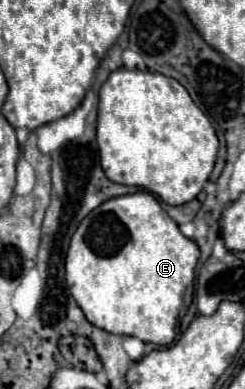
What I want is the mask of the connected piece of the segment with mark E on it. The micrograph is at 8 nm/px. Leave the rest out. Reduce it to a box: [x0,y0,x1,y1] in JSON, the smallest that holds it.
[65,191,199,345]

